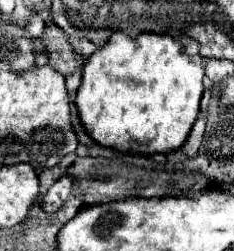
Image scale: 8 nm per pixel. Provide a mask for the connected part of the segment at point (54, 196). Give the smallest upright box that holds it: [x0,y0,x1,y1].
[40,175,72,213]

